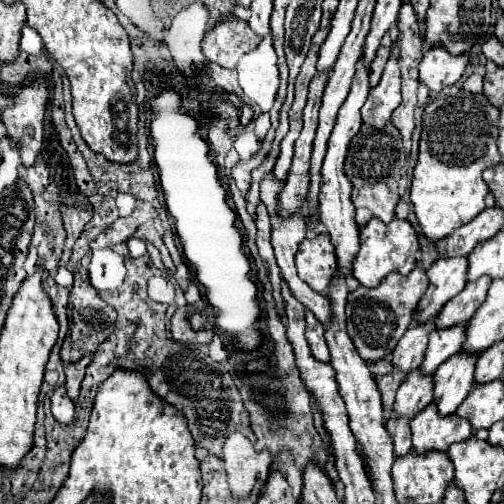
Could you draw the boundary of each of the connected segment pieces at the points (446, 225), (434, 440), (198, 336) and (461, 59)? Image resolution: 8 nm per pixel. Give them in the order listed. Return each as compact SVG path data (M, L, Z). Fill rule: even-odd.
M460 91L456 97L436 97L422 113L420 153L414 167L410 201L422 235L432 241L448 237L456 227L474 219L486 207L486 183L482 171L500 163L496 149L498 109L484 93Z
M434 401L414 417L412 427L412 447L416 453L426 453L432 449L448 451L448 447L456 441L466 441L472 437L470 423L456 413L440 415L434 409Z
M188 305L176 309L176 313L172 315L172 321L170 321L172 323L172 337L182 343L210 343L216 333L212 329L194 331L188 321L190 315L192 315L192 307L188 307Z
M442 47L426 49L424 59L420 63L420 81L428 85L430 93L438 93L448 85L454 85L462 77L468 63L470 53L452 55L446 53L446 49Z

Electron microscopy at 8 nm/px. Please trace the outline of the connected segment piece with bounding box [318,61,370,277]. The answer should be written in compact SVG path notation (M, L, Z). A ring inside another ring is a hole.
M362 61L356 65L356 75L352 81L352 89L344 101L344 105L338 111L338 119L334 125L334 131L328 139L328 153L324 157L324 165L322 165L322 187L320 187L320 221L326 225L330 237L332 237L332 245L336 247L336 255L338 255L338 269L342 269L342 273L346 273L346 277L352 275L352 259L358 253L358 245L360 245L360 225L354 221L354 205L350 201L350 193L352 193L352 185L350 179L344 173L344 161L346 161L346 153L348 153L348 145L352 141L352 137L360 131L360 107L364 105L366 97L368 97L370 85L368 85L368 71L362 65Z

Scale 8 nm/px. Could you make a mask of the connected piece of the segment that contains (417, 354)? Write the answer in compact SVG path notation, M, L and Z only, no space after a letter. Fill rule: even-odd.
M432 317L430 321L426 321L424 325L412 325L402 341L398 341L394 353L392 353L392 365L410 373L412 369L418 369L422 363L422 357L426 353L426 345L430 339L430 333L436 329L436 319Z

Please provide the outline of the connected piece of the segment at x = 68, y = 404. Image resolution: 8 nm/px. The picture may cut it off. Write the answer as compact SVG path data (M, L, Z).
M58 387L52 395L52 415L60 425L72 425L74 421L74 403L70 401L70 397L66 395L64 387Z

